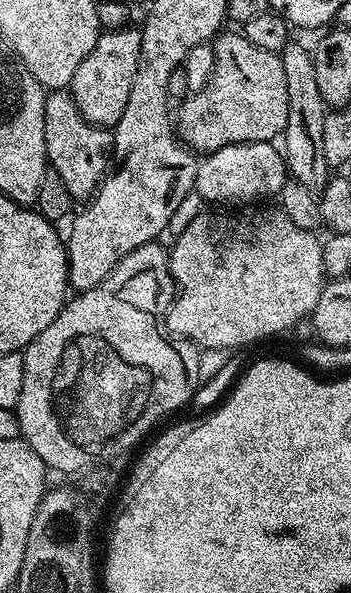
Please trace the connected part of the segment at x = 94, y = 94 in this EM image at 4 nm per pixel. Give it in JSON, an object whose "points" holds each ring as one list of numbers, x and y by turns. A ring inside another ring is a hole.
{"points":[[107,28,99,32,96,47,92,47,84,63,76,67,76,75,68,86,82,117,92,125,113,127,120,115,124,115,124,107,128,107,128,95,132,91,132,79,136,79,142,46,141,32,130,28]]}

